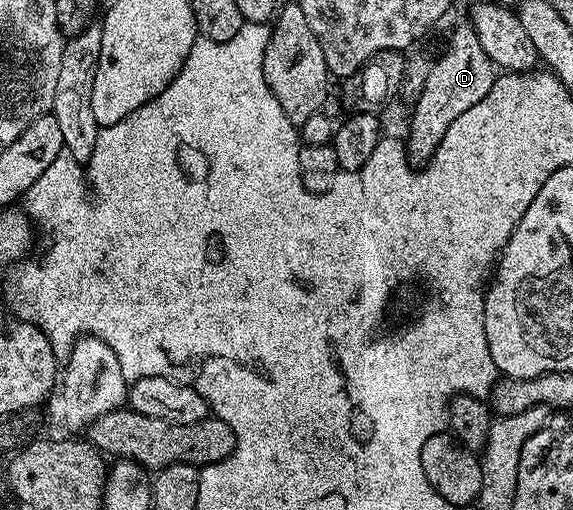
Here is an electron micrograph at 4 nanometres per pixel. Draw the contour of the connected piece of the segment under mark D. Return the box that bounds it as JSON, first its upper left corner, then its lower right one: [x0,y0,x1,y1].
[406,21,498,161]

